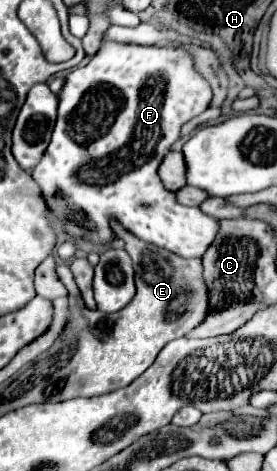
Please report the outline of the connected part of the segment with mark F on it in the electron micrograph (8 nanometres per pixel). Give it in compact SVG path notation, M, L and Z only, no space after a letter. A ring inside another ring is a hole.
M121 43L119 45L103 45L101 53L97 53L89 61L89 65L77 67L67 75L65 85L63 85L63 89L59 93L59 113L57 113L57 123L55 123L55 129L53 129L51 143L49 143L43 159L39 161L39 165L33 169L33 179L35 179L35 183L39 183L43 199L47 199L49 213L59 215L61 225L93 225L93 243L95 245L109 245L113 239L117 239L117 235L115 235L115 231L111 227L111 221L117 221L123 229L131 231L135 237L139 237L141 241L147 241L147 243L151 243L155 247L163 247L163 249L167 249L167 251L171 251L171 253L175 253L179 257L187 257L187 259L189 257L203 257L205 249L209 247L209 243L213 241L213 237L217 233L217 219L203 215L199 211L199 207L183 207L183 205L175 203L175 195L161 185L161 181L157 177L157 167L159 167L161 159L165 157L165 153L171 149L171 145L179 139L183 123L187 123L189 119L203 113L207 109L209 101L211 101L211 89L203 81L203 77L195 73L191 55L187 51L169 49L169 47L121 45Z

